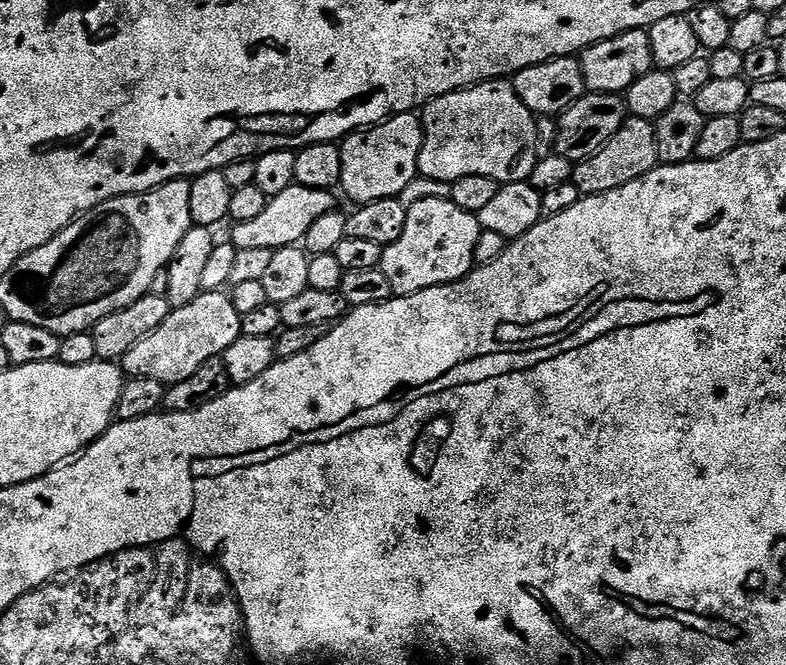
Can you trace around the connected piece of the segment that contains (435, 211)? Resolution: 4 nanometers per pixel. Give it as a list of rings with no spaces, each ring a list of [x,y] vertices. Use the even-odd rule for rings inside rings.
[[[422,198],[408,205],[406,230],[398,242],[387,245],[380,267],[394,286],[396,296],[409,296],[427,288],[452,284],[472,271],[482,229],[475,212],[462,210],[451,198]]]

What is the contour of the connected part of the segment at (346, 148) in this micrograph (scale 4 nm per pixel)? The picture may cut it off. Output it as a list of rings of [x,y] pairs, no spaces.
[[[403,112],[370,128],[351,132],[340,144],[342,178],[340,188],[357,205],[382,198],[399,197],[406,186],[420,176],[420,155],[424,145],[424,121],[416,112]]]

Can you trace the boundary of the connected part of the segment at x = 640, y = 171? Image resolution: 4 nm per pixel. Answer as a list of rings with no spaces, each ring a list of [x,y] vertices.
[[[630,118],[624,123],[622,130],[618,130],[618,134],[614,134],[614,138],[606,142],[606,146],[602,146],[593,156],[587,156],[573,167],[571,181],[578,186],[581,194],[593,196],[618,190],[618,186],[626,186],[626,182],[634,182],[650,174],[660,163],[660,146],[655,123]]]

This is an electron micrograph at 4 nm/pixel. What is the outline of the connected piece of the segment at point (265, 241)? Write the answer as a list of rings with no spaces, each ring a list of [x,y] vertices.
[[[291,184],[282,194],[271,197],[265,212],[250,222],[242,222],[233,227],[230,240],[238,249],[262,250],[263,248],[285,248],[291,244],[300,244],[305,234],[322,218],[322,214],[333,211],[337,207],[333,193],[329,190],[314,190],[301,184]]]

